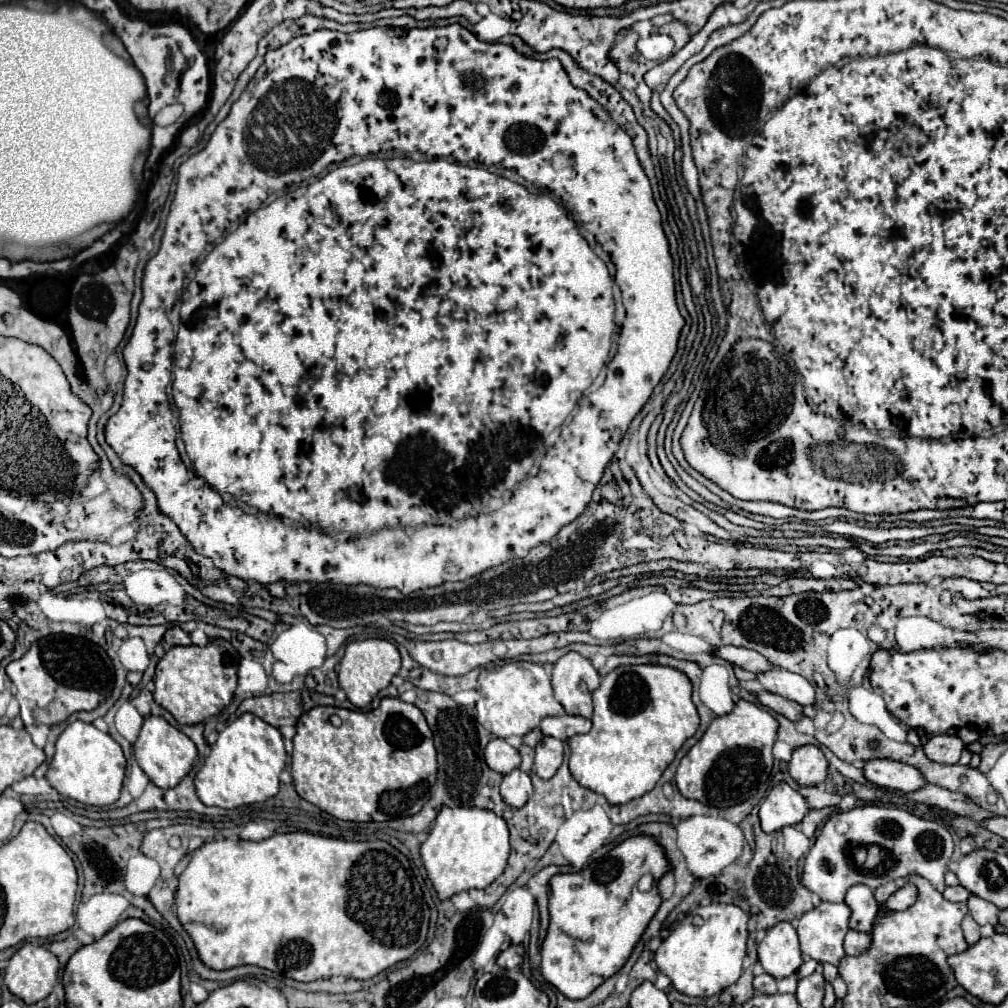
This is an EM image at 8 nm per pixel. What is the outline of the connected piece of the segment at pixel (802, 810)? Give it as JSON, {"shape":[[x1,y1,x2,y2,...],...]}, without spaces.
{"shape":[[779,782,763,800,759,818,765,832,781,830,787,824,797,824,809,812,805,798,787,782]]}

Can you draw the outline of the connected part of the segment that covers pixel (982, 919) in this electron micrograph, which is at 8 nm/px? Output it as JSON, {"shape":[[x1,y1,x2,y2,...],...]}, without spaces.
{"shape":[[971,894,971,896,969,896,967,908,969,908,969,914,973,916,973,920,975,920,979,926,983,926,983,924,995,926,995,924,997,924,997,912,999,912,999,908,995,908,995,904,979,898,977,894]]}

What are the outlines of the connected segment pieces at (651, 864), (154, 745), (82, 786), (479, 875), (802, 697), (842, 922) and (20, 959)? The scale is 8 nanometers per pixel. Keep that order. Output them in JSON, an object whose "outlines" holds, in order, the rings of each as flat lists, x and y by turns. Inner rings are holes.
{"outlines":[[[639,834,639,836,631,836,631,838,627,838,627,840,623,840,621,844,617,844,613,850,609,850,603,858,599,858,599,860,593,860,587,868,583,868,583,870,579,870,579,872,571,872,571,874,555,874,553,878,551,878,551,902,553,902,553,922,561,928,561,932,563,934,567,934,569,936,569,940,571,940,571,946,543,946,541,948,541,974,543,974,543,978,549,982,549,984,553,984,559,992,563,992,567,998,571,998,571,1000,581,1000,581,998,587,998,595,988,599,988,607,978,611,978,611,976,615,976,621,968,623,968,623,964,627,962,627,958,631,956,631,952,633,952,633,948,635,948,635,944,639,942,639,938,641,938,641,934,645,932,645,928,647,928,647,924,649,924,649,920,653,918,653,914,657,912,657,908,661,906,661,896,659,896,659,890,657,890,657,886,653,886,649,892,639,892,637,890,637,880,645,874,645,872,651,872,653,874,653,878,655,878,655,882,659,882,661,880,661,876,663,874,667,874,669,870,673,870,673,866,671,866,671,862,667,860,667,854,665,854,665,850,663,850,663,846,653,838,653,836,647,836,647,834]],[[147,716,141,732,133,744,135,760,139,768,149,776,153,784,159,788,171,788,179,784,179,780,191,770,195,758,197,758,197,748,189,736,185,736,181,730,173,728,165,718,161,716]],[[77,720,69,724,57,738,55,756,49,762,45,778,63,796,87,806,109,806,119,798,121,792,125,778,125,756,121,746,109,734,97,730,93,724]],[[443,806,427,840,421,844,421,858,429,880,441,900,471,888,485,888,499,878,509,858,509,828,503,818,483,808]],[[769,670,757,674,757,680,765,686,767,692,779,694,787,700,799,702,803,706,815,704,815,688,799,674,789,672,789,670]],[[821,902,817,908,805,912,797,926,801,952,817,962,839,966,845,958,843,942,849,932,849,918,851,908,845,902]],[[23,944,5,970,5,984,25,1004,47,998,57,982,59,960,43,946]]]}

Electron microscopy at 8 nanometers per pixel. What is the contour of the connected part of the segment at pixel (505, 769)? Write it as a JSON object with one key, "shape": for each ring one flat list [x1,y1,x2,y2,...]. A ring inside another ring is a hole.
{"shape":[[493,738,485,748,485,762,491,770,499,774,509,774,521,764,521,756,517,748,509,746,503,738]]}

